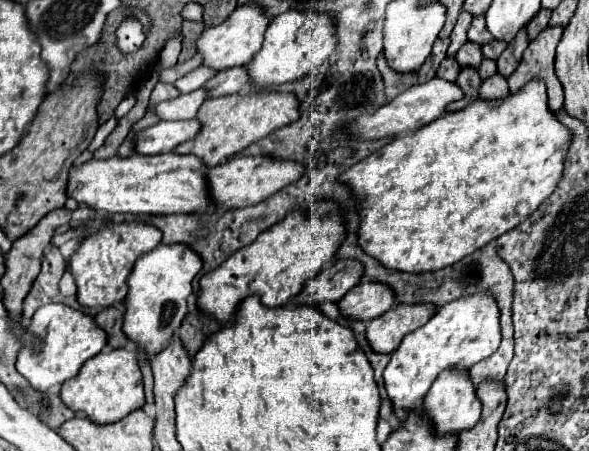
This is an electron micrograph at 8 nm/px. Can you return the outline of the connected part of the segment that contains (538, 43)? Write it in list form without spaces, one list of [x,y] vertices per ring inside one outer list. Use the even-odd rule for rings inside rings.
[[[549,26],[545,28],[533,42],[529,42],[521,64],[517,70],[507,78],[509,92],[515,94],[521,86],[525,86],[533,78],[541,78],[547,88],[547,104],[553,114],[557,114],[563,106],[563,90],[561,82],[555,76],[553,62],[555,62],[555,48],[563,34],[563,28]]]

